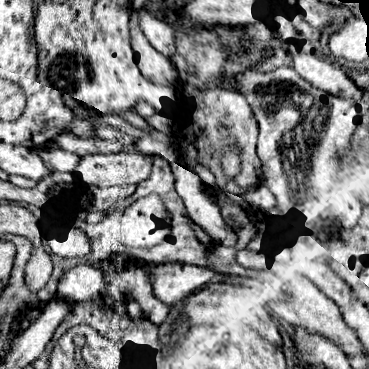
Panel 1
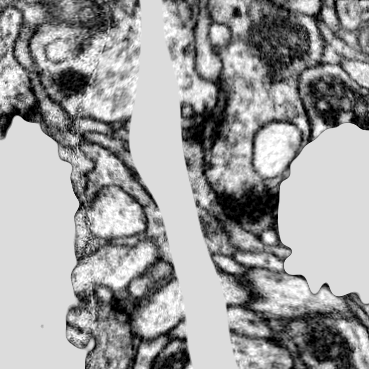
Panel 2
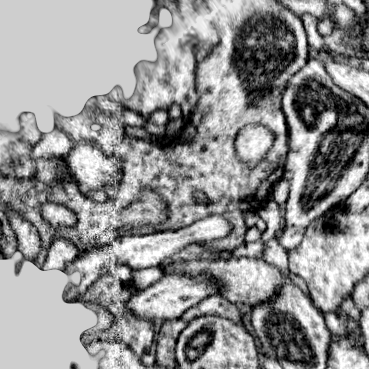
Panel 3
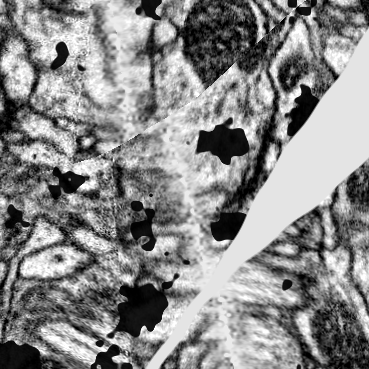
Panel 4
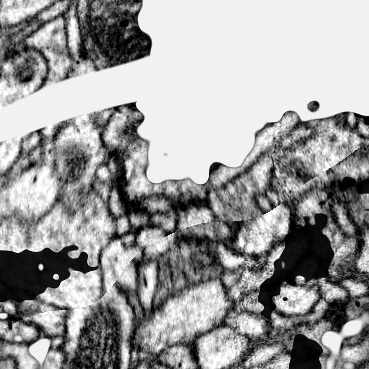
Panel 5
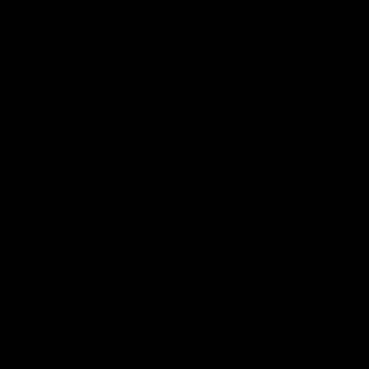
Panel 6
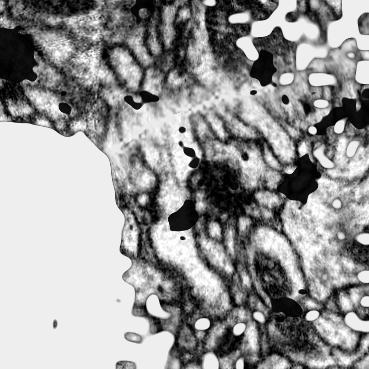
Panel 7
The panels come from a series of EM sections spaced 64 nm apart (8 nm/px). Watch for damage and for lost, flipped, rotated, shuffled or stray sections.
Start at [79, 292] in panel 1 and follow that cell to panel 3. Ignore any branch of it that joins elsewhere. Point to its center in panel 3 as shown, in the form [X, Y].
[62, 251]

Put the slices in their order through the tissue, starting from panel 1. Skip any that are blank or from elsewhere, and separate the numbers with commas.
1, 2, 3, 4, 5, 7

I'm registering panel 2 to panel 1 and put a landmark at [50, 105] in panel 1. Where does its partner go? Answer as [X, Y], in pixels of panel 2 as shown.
[26, 91]

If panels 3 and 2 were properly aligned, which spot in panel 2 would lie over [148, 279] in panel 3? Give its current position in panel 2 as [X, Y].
[127, 298]

